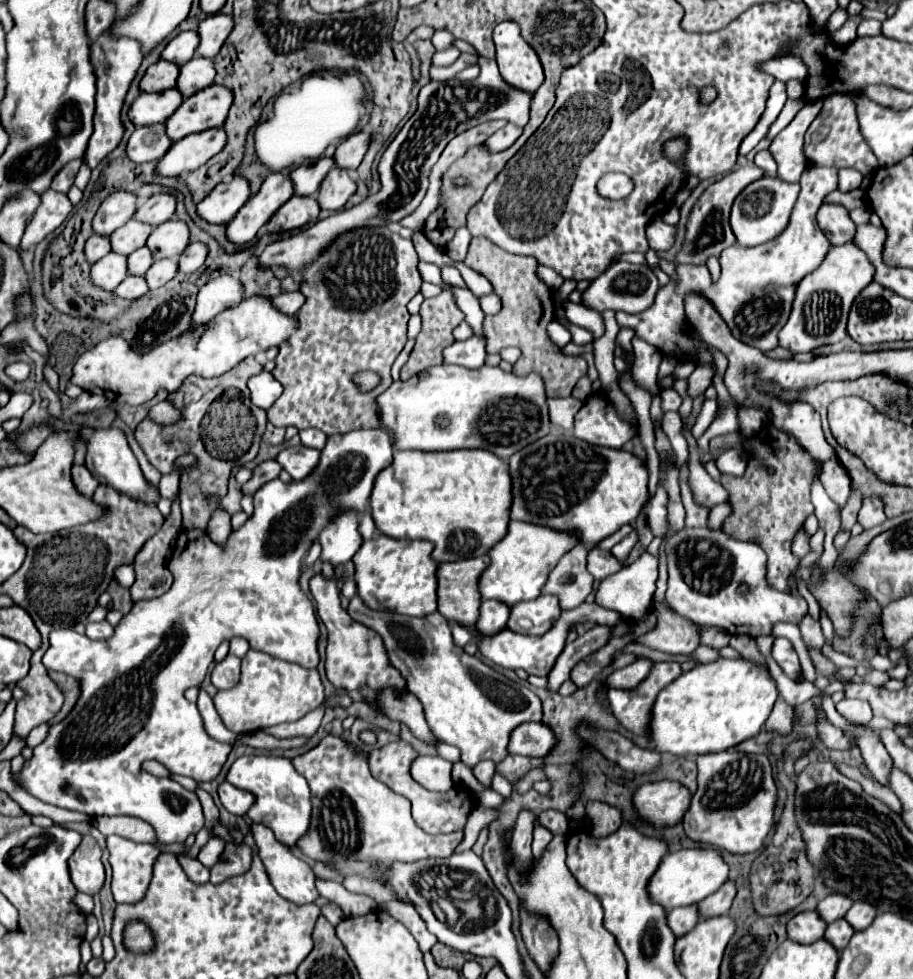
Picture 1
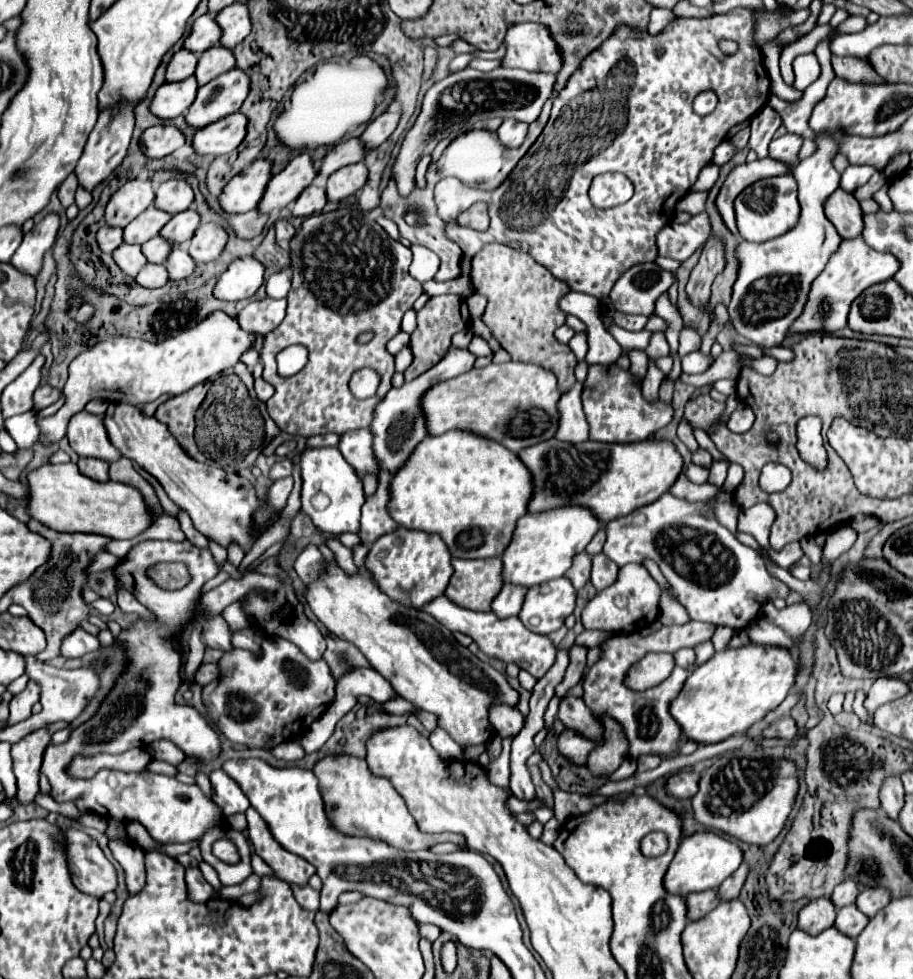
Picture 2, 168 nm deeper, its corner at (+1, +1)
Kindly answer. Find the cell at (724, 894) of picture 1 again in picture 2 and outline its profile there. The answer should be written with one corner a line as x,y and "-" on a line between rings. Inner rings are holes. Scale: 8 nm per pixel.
741,863
741,867
719,885
719,895
723,901
731,901
731,899
739,897
739,891
747,879
747,873
749,873
747,863

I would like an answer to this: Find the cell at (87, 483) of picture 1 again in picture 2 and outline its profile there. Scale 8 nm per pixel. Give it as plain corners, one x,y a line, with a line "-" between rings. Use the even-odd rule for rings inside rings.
93,457
79,459
79,469
83,475
95,479
95,481
107,481
109,479
109,461
97,461

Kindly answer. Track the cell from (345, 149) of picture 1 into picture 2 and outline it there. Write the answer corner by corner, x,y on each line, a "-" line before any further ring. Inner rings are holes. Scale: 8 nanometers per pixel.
385,111
377,119
373,119
365,129
365,133
361,135
361,141
365,143
365,147
375,149
383,145
391,137
391,133
397,129
399,119
401,119
401,111

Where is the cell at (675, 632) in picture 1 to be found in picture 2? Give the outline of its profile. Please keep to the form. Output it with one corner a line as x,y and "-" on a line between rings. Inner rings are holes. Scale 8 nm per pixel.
679,649
675,653
675,663
683,669
691,669
695,665
695,651
693,649

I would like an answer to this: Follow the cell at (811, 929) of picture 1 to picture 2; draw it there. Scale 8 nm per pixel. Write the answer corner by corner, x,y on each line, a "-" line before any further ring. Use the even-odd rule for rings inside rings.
829,897
813,899
799,911
799,929
807,931
809,935
819,935
823,929
833,927
835,923
835,905
831,905

